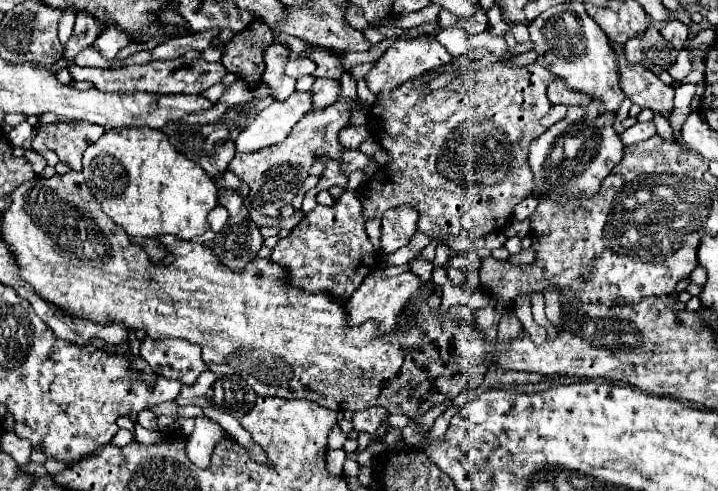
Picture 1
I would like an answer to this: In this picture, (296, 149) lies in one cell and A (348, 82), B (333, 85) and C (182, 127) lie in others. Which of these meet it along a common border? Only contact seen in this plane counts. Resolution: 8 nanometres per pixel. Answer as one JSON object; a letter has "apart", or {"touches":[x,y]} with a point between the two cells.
{"A":{"touches":[347,97]},"B":{"touches":[327,105]},"C":{"touches":[231,159]}}

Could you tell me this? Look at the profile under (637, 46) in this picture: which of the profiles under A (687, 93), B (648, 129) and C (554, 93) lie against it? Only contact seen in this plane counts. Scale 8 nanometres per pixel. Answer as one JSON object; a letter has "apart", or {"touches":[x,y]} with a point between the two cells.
{"A":"apart","B":"apart","C":"apart"}

